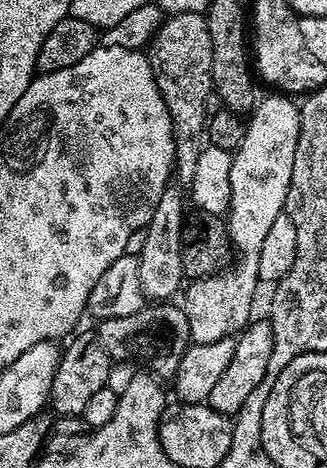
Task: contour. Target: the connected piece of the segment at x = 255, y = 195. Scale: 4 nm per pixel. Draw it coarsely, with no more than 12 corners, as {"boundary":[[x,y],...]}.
{"boundary":[[262,96],[233,153],[228,269],[190,280],[196,343],[254,316],[259,247],[285,212],[298,102]]}

